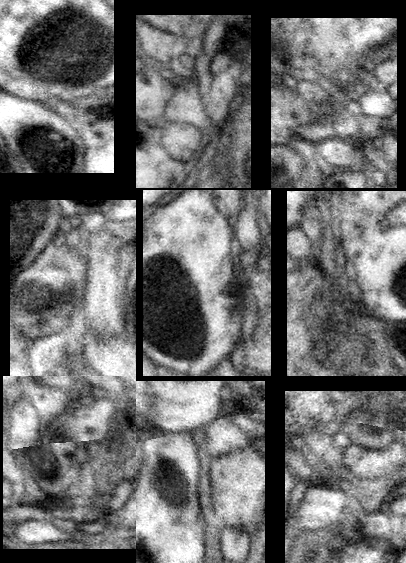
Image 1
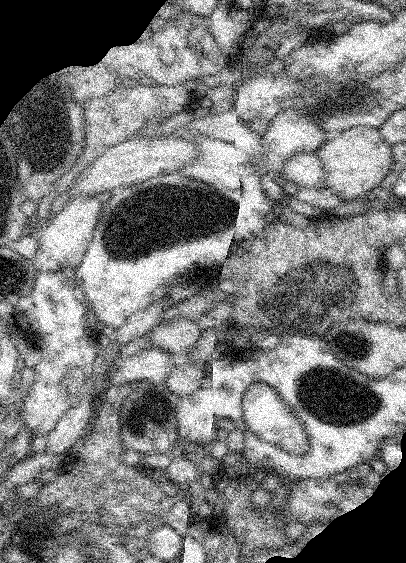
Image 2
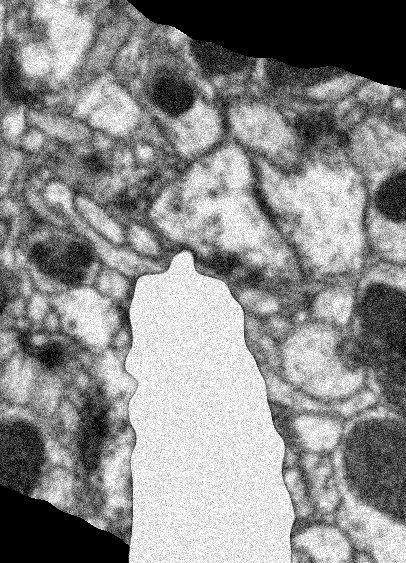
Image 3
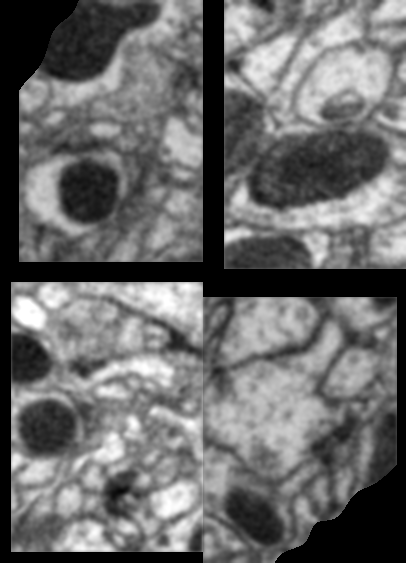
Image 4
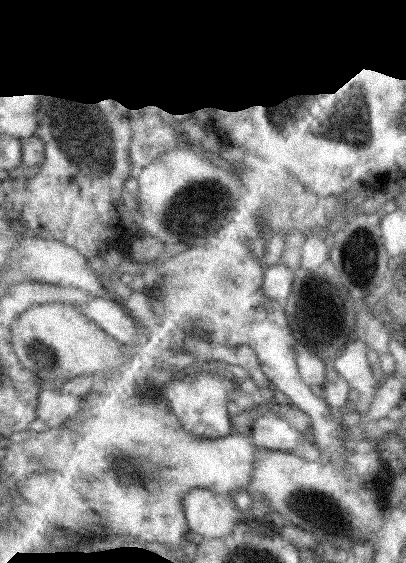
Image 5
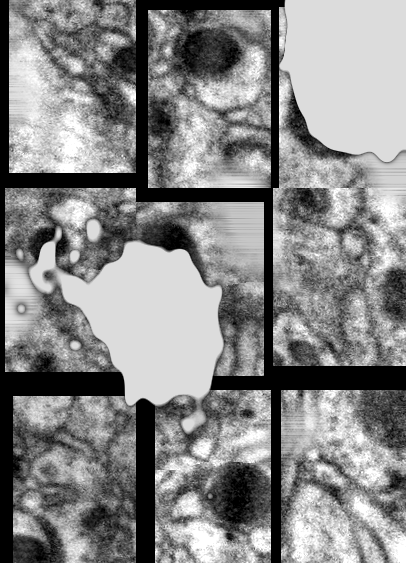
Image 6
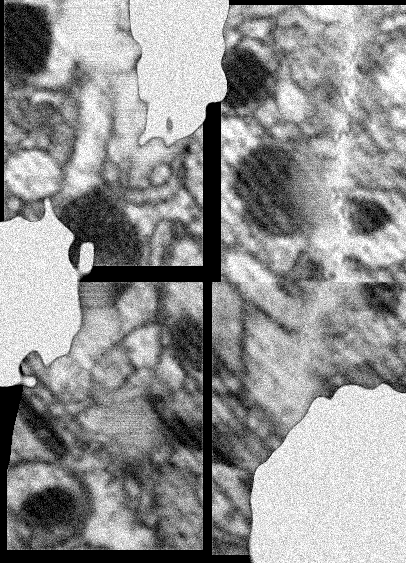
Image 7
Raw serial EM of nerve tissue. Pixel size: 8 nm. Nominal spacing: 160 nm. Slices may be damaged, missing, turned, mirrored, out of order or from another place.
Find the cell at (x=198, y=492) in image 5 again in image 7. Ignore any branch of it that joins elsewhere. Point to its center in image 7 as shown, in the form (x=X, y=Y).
(x=33, y=175)

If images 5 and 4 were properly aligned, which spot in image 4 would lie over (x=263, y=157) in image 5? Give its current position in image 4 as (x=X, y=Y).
(x=80, y=103)

